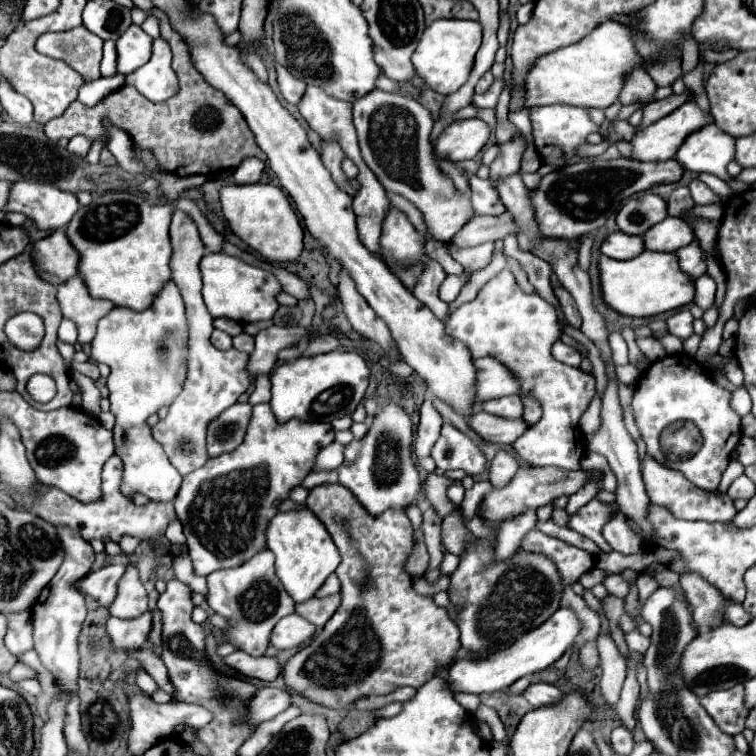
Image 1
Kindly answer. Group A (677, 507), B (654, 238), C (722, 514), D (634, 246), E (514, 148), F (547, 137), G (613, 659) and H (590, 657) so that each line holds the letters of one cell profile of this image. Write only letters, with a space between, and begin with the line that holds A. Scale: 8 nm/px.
A C
B
D
E
F
G
H

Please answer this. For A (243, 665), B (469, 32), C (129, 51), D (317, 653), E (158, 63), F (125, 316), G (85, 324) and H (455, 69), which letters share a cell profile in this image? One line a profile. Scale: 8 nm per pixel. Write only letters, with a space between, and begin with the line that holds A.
A
B H
C
D
E
F
G

